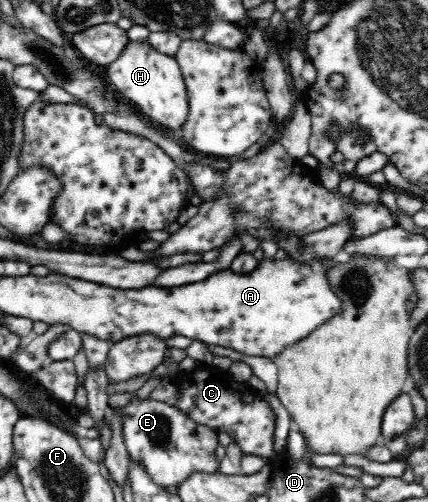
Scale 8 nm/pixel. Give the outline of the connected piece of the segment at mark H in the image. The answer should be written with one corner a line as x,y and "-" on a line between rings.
129,41
125,50
106,66
106,80
111,89
125,102
134,105
143,117
160,130
180,129
188,115
186,84
174,56
162,54
143,42

